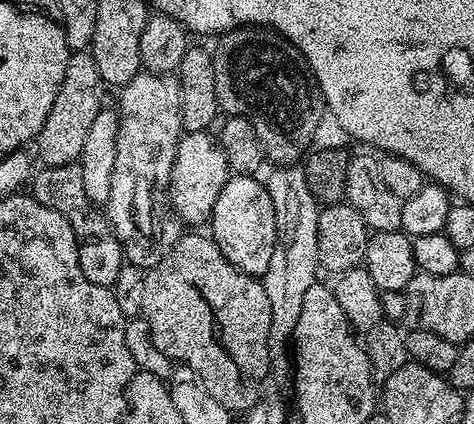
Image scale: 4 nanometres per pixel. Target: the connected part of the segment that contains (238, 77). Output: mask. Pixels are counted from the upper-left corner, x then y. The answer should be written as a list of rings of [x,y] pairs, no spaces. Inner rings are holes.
[[[241,27],[229,29],[219,38],[216,49],[211,50],[214,63],[214,91],[217,106],[233,117],[244,117],[254,127],[264,148],[264,156],[276,167],[295,165],[309,152],[316,128],[320,125],[322,101],[315,80],[296,46],[281,33],[267,27]]]

